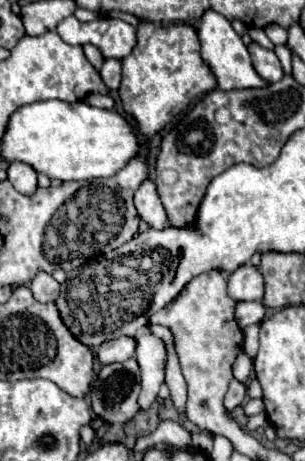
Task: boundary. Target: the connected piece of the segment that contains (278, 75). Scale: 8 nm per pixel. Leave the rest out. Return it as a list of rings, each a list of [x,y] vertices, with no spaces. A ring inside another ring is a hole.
[[[251,44],[249,46],[249,52],[251,52],[251,60],[253,60],[253,68],[257,70],[257,74],[267,82],[267,84],[273,84],[277,80],[283,78],[283,68],[281,68],[281,62],[279,58],[275,56],[273,50],[265,50],[261,48],[259,44]]]

